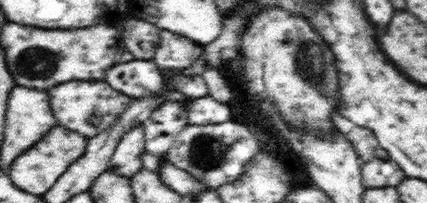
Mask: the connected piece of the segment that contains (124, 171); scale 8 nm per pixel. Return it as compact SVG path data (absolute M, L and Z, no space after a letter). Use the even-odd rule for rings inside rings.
M138 125L124 133L116 147L115 153L110 158L108 171L113 171L126 179L140 171L144 167L142 155L145 152L145 139L143 126Z

